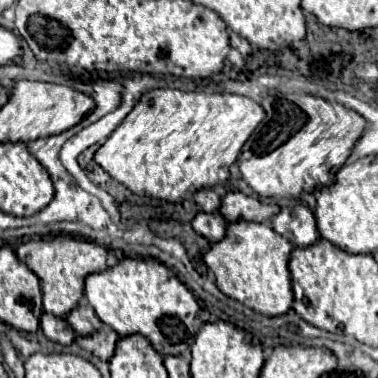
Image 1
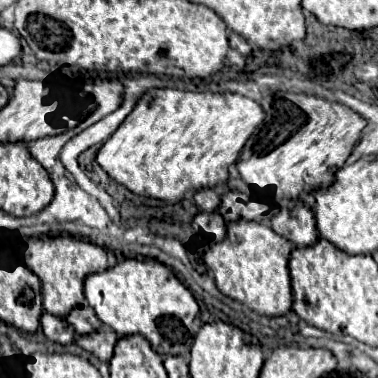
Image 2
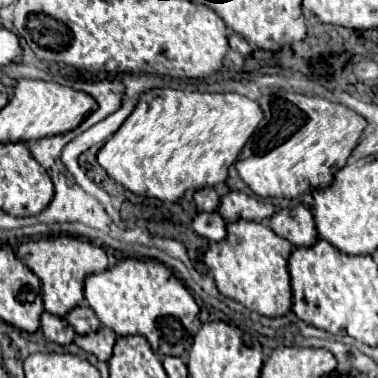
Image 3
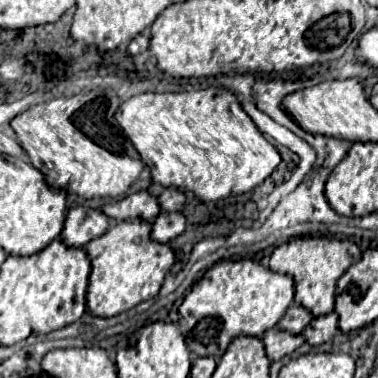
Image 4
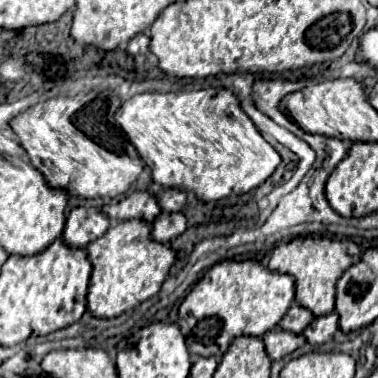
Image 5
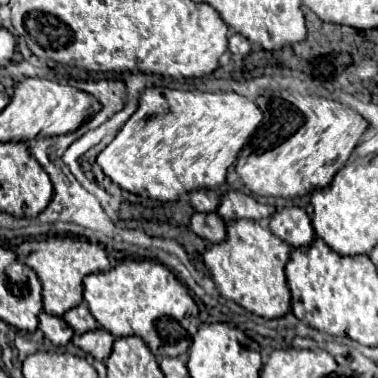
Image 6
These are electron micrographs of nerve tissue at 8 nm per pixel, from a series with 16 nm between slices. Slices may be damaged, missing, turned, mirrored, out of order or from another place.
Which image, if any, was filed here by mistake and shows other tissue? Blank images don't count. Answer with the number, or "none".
none

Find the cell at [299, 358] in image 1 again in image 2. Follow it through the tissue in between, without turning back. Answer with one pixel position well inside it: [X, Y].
[286, 377]

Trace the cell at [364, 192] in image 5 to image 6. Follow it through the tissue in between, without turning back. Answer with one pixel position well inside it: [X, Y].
[6, 177]

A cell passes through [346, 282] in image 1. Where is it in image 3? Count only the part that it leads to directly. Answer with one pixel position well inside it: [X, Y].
[334, 292]

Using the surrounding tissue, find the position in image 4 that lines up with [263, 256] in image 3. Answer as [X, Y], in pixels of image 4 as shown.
[114, 256]

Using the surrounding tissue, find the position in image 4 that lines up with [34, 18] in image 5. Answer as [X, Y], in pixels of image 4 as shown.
[34, 18]

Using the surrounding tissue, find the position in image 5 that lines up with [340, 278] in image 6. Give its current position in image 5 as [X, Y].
[37, 278]

